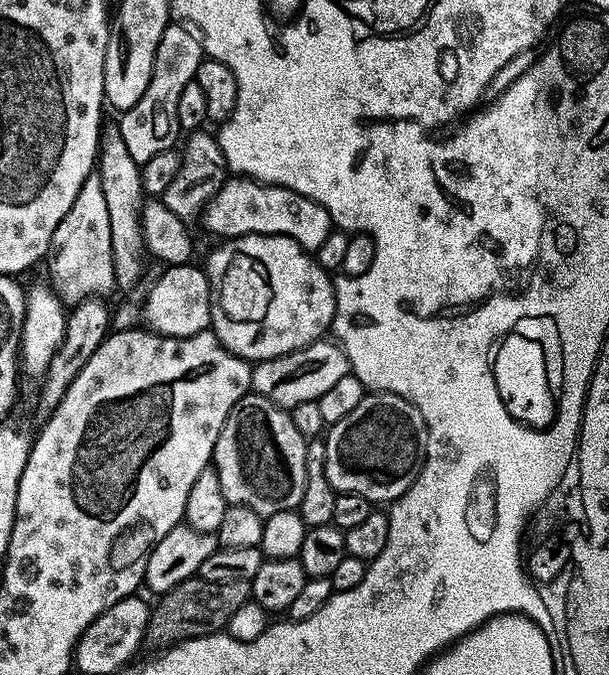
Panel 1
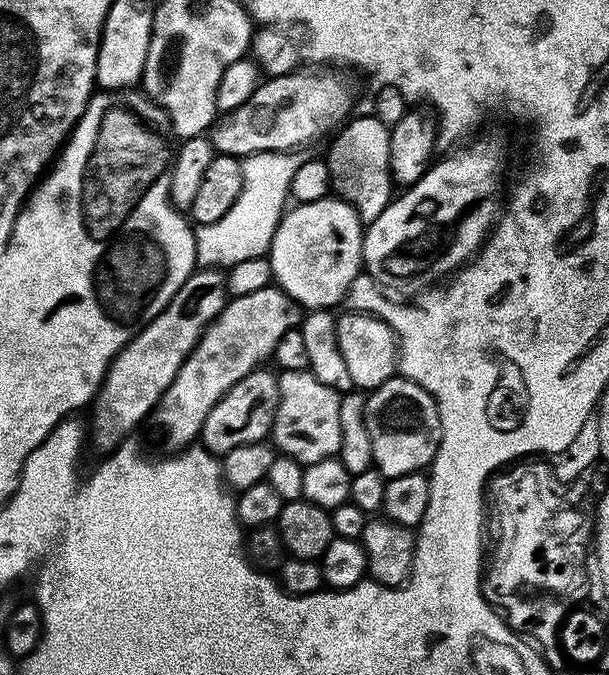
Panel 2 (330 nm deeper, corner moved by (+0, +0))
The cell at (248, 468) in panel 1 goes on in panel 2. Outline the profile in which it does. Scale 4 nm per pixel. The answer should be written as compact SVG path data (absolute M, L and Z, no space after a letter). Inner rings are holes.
M307 370L281 371L278 379L280 401L273 418L271 443L283 455L305 466L335 457L342 442L342 422L338 422L341 393L318 382L318 378Z

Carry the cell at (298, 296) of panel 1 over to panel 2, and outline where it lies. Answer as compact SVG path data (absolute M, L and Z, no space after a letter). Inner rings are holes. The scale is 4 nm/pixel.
M339 198L289 207L271 244L272 280L301 309L335 309L335 304L347 297L348 287L361 275L364 229L358 213Z

